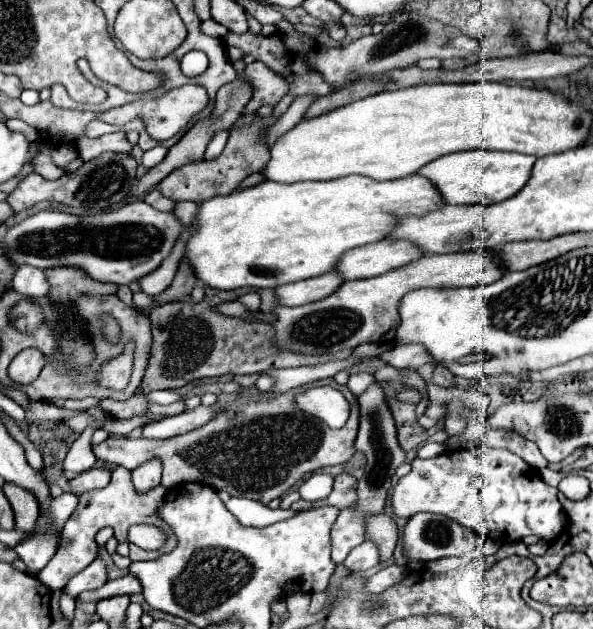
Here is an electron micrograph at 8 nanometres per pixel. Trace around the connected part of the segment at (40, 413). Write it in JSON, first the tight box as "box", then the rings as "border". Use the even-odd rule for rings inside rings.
{"box":[26,401,79,423],"border":[[[36,401],[32,403],[32,409],[26,411],[26,421],[32,423],[36,419],[54,419],[54,421],[62,421],[62,419],[69,419],[79,411],[69,410],[66,408],[56,407],[54,403],[46,403],[46,401]]]}

